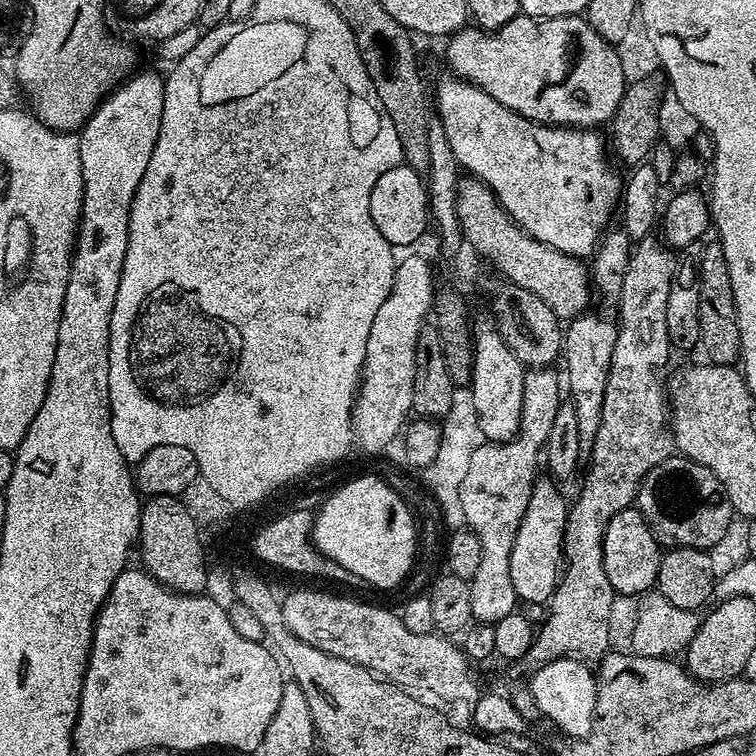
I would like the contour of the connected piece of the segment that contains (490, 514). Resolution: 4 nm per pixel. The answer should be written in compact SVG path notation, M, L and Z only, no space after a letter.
M549 366L546 368L530 368L524 374L524 389L522 390L522 418L520 419L520 429L516 435L507 442L484 442L474 450L470 457L470 466L467 467L467 473L463 477L462 486L459 491L459 501L462 502L462 511L465 515L465 522L467 531L473 532L478 538L478 546L482 550L482 558L478 558L478 574L474 574L474 578L470 582L470 610L472 611L472 619L478 624L497 624L502 618L506 618L506 614L517 611L518 597L514 590L514 581L510 578L510 550L514 546L514 538L518 534L518 526L522 522L522 514L526 512L526 502L530 500L532 493L532 486L538 478L536 467L541 467L542 453L544 451L544 444L548 441L550 434L550 426L554 426L554 414L558 414L560 405L562 403L562 376L555 367Z

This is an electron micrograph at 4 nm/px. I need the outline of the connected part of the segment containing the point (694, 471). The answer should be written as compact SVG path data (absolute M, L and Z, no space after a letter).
M679 454L658 462L658 466L646 474L636 495L635 507L639 508L665 549L712 550L715 544L723 542L734 519L730 498L722 482L714 478L714 470L706 470L706 466Z

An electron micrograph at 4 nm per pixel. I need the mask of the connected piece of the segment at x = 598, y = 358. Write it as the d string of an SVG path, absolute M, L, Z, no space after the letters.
M581 314L575 320L567 321L562 332L562 367L566 377L566 392L578 414L580 443L591 446L598 434L598 422L602 414L602 398L606 390L606 374L610 374L610 358L614 358L616 324L604 316Z

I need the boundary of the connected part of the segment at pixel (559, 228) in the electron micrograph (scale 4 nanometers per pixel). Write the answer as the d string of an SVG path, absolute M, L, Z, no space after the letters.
M451 74L436 84L434 112L439 116L446 142L459 167L469 177L482 181L498 198L510 218L526 234L567 256L591 257L600 237L613 223L618 212L622 176L612 169L604 140L590 128L556 128L553 124L535 124L514 110L494 102L486 90Z

